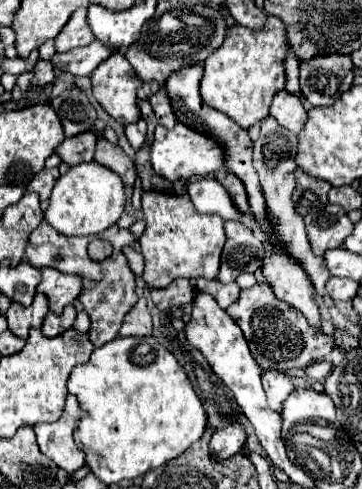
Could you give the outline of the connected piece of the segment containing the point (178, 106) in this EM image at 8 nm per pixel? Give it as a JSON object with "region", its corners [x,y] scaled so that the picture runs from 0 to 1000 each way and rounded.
{"region":[[[522,133],[522,137],[506,137],[506,145],[489,145],[478,149],[467,162],[461,162],[461,190],[472,198],[472,215],[478,215],[478,227],[489,235],[489,243],[500,252],[511,252],[517,260],[533,260],[544,268],[561,268],[561,272],[577,272],[588,280],[599,280],[622,301],[627,301],[627,346],[638,354],[649,354],[677,387],[682,387],[682,399],[688,399],[688,419],[693,419],[693,431],[704,436],[710,452],[715,452],[715,464],[738,476],[743,472],[743,460],[738,460],[738,448],[732,448],[732,419],[727,419],[727,399],[715,395],[715,362],[704,362],[704,346],[699,346],[699,333],[693,333],[693,284],[682,276],[682,268],[660,256],[649,256],[649,247],[638,247],[622,231],[605,231],[599,223],[583,223],[550,194],[550,166],[561,157],[561,141],[550,133]]]}

